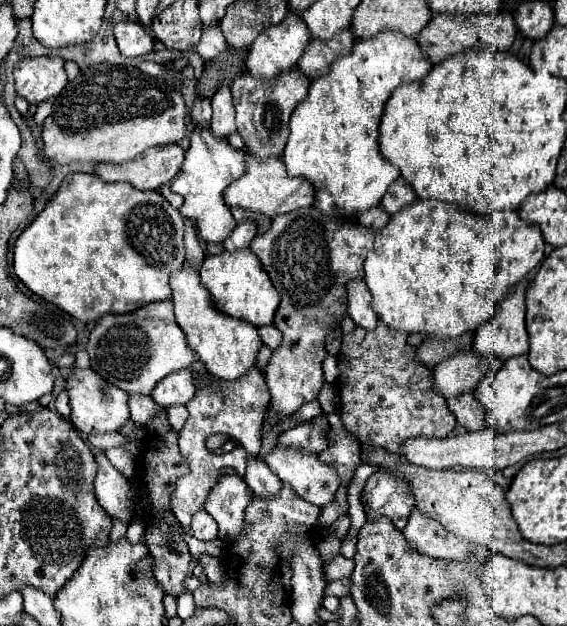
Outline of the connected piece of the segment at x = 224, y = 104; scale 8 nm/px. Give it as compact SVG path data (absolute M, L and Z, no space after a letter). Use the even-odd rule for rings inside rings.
M220 86L218 92L212 98L212 122L210 128L216 136L226 138L228 134L236 132L236 124L234 124L234 106L232 106L232 92L230 86Z

